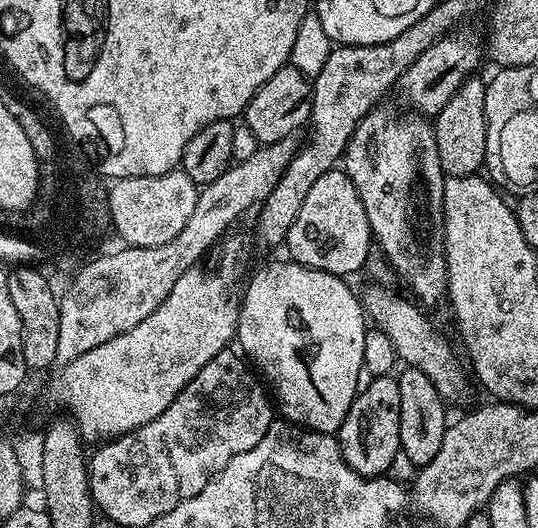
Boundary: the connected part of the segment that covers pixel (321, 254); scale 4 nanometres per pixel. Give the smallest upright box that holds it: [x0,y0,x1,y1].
[284,169,372,277]

